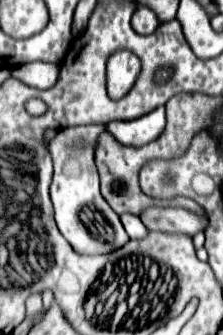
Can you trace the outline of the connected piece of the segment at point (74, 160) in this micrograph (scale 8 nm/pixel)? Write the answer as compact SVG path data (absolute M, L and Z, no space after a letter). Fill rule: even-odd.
M105 124L63 128L49 142L49 152L51 152L51 158L53 158L53 166L55 166L55 176L53 176L53 184L51 184L51 202L53 202L53 208L55 208L55 222L59 226L59 232L67 238L67 242L79 254L107 254L107 252L121 248L129 240L125 236L123 224L117 220L117 214L109 208L109 204L105 204L105 200L99 192L99 174L97 174L97 168L95 168L95 148L97 148L99 134L103 134L105 130L107 130ZM81 198L83 198L83 204L93 204L105 216L105 220L111 224L111 228L115 230L115 244L99 242L83 226L83 222L79 220Z

